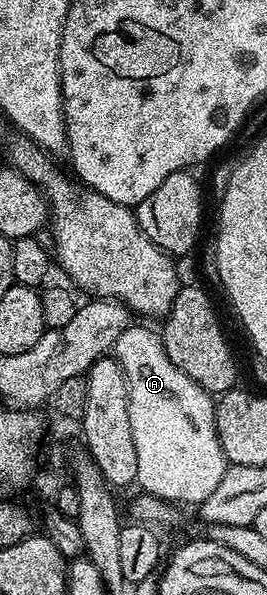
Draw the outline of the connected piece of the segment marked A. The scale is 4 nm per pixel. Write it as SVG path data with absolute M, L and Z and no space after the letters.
M137 326L126 328L124 334L116 338L112 356L122 368L128 386L128 422L132 422L132 442L136 442L137 487L179 506L201 505L202 500L216 490L228 467L216 430L215 397L175 366L164 350L161 335L155 329L153 332L150 328Z

